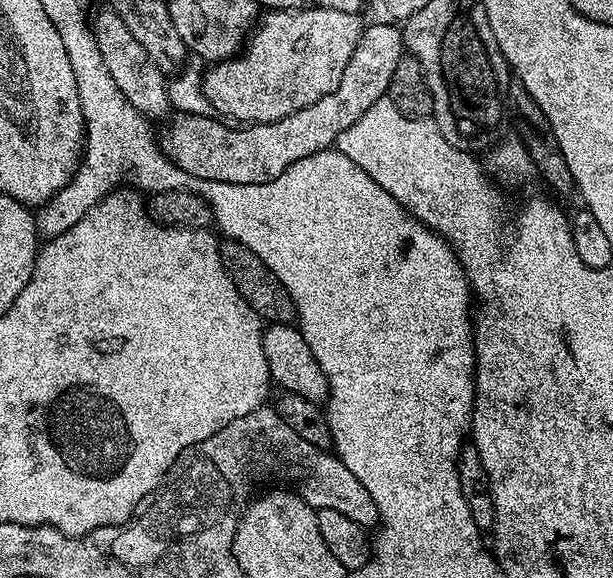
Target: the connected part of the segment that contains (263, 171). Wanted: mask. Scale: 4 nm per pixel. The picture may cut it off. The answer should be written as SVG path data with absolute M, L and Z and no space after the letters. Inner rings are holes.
M382 19L379 25L367 24L360 35L360 43L356 43L356 51L352 51L352 59L348 67L344 67L344 75L336 87L324 99L280 119L280 123L272 123L270 129L250 129L239 133L230 133L222 129L222 124L214 121L198 121L198 117L186 117L186 121L178 121L175 125L166 125L164 129L167 155L172 161L182 161L185 169L194 169L202 177L226 177L226 181L238 181L242 185L246 181L262 181L262 177L275 177L278 169L290 165L290 161L301 159L302 153L318 151L318 145L325 149L331 148L337 142L339 135L348 131L356 119L368 111L377 101L383 100L389 94L392 74L396 71L396 63L404 56L402 30L397 24Z

